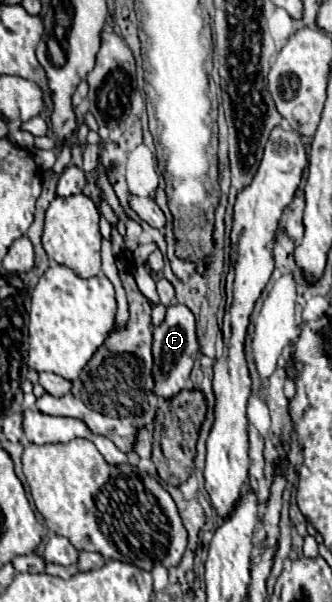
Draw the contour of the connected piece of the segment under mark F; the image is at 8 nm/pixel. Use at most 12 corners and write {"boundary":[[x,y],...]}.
{"boundary":[[166,307],[154,327],[154,391],[172,399],[198,355],[196,319]]}

